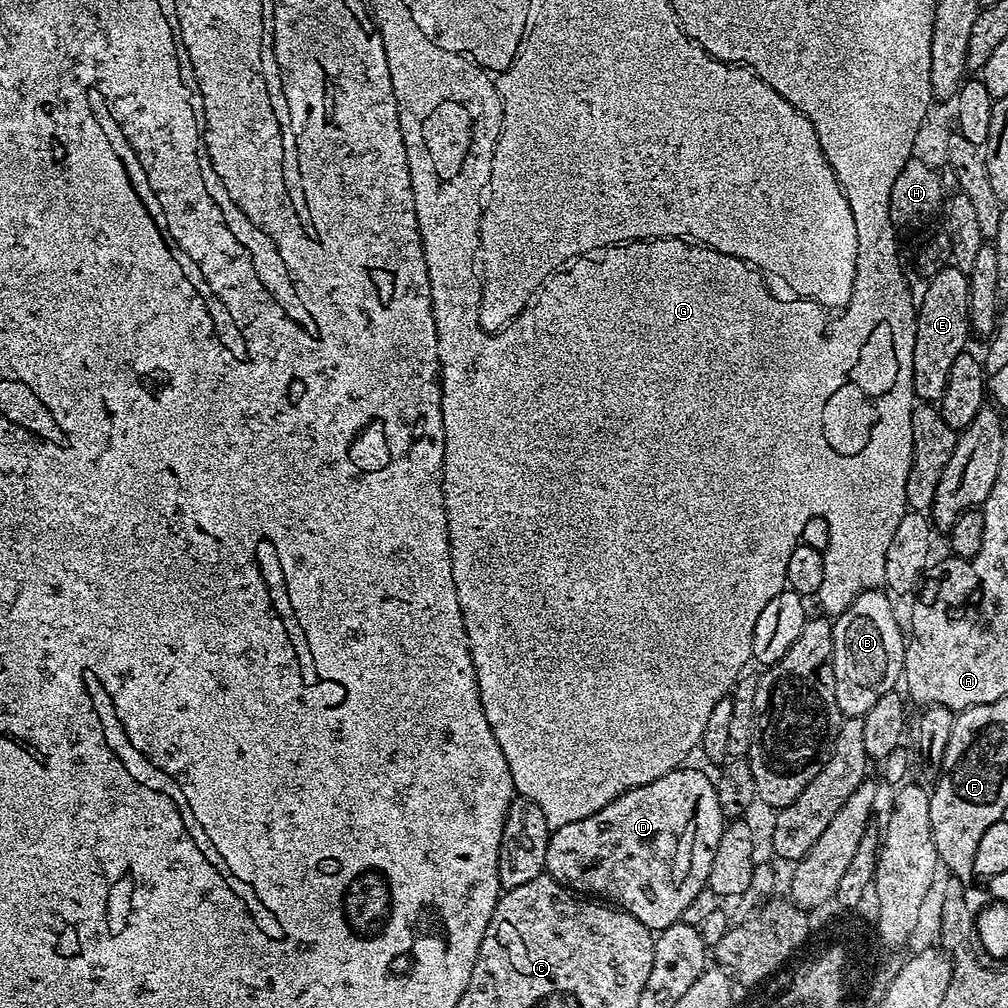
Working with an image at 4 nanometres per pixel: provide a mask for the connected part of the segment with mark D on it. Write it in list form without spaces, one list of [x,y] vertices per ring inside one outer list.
[[[688,767],[675,768],[654,782],[631,788],[592,816],[555,829],[546,846],[547,875],[577,894],[591,894],[623,908],[653,930],[677,923],[694,894],[701,892],[708,883],[710,862],[714,862],[714,850],[718,850],[726,823],[718,806],[713,777]]]

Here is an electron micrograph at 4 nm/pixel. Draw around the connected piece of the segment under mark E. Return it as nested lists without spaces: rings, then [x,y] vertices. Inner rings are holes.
[[[951,266],[941,267],[931,273],[932,281],[924,288],[924,297],[919,297],[916,310],[916,337],[914,338],[914,366],[912,367],[912,391],[920,402],[939,402],[950,379],[950,366],[958,354],[969,347],[970,325],[968,323],[968,274]]]

